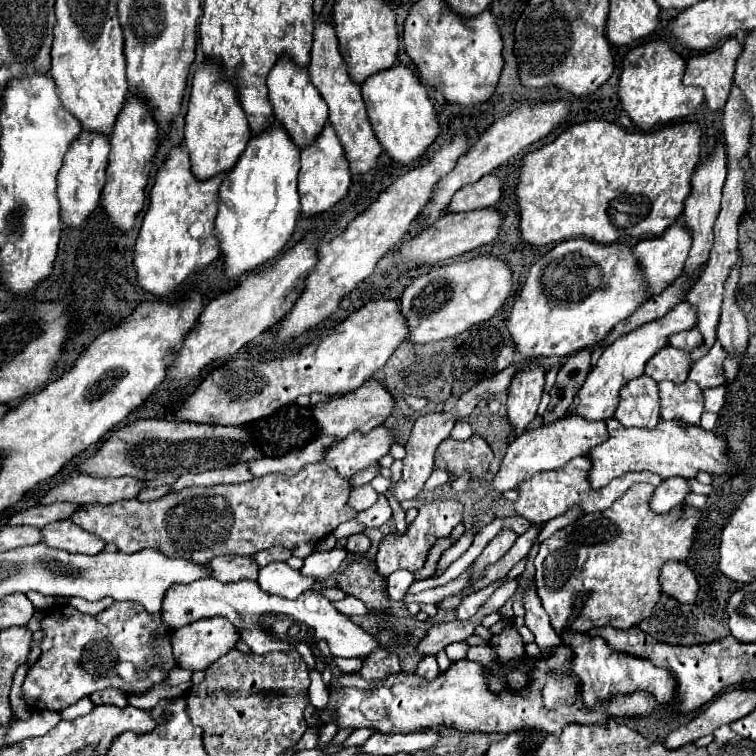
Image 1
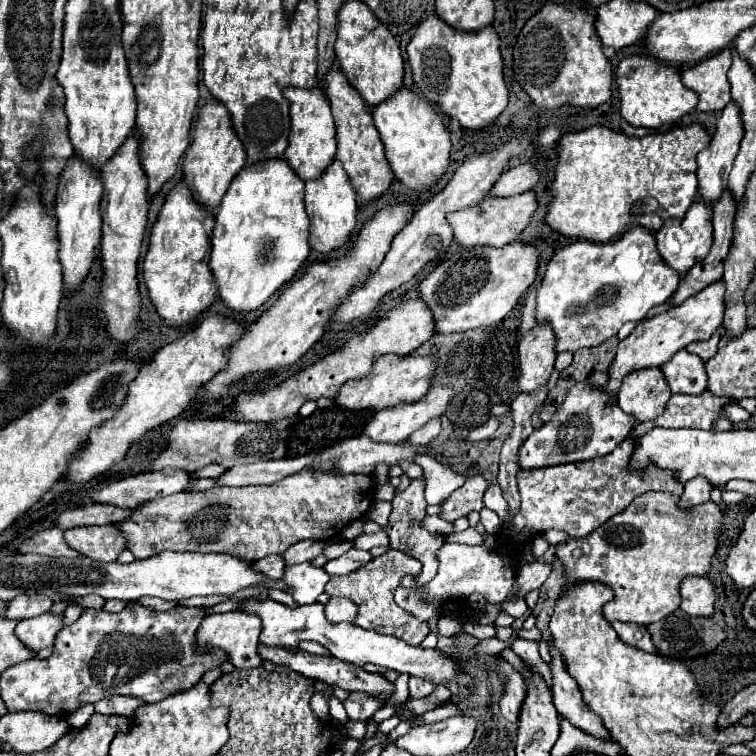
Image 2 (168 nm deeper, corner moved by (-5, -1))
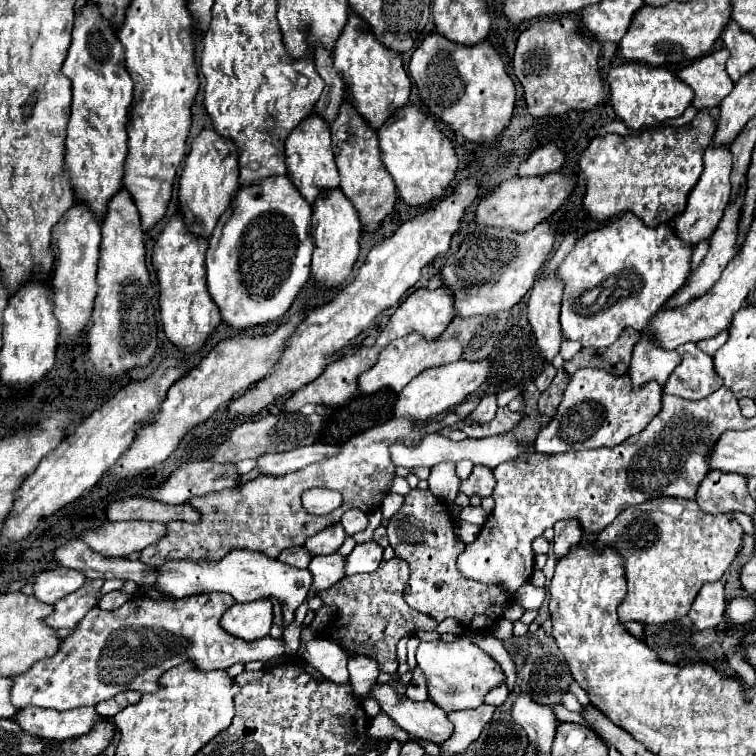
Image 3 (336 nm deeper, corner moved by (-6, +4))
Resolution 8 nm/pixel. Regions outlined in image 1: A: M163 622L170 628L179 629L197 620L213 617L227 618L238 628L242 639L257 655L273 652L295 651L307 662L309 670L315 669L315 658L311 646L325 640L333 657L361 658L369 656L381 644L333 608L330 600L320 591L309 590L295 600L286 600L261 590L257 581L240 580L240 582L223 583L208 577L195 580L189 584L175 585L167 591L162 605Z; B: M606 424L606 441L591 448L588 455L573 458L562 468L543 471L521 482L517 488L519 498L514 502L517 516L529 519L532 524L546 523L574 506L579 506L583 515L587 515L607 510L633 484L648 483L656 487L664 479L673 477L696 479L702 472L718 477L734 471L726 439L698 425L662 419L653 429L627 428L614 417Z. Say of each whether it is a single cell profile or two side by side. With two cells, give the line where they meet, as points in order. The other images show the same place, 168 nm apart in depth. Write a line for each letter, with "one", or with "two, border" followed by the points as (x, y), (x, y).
A: one
B: two, border (588, 455), (591, 462), (588, 482), (595, 489), (633, 471), (654, 472), (664, 478)

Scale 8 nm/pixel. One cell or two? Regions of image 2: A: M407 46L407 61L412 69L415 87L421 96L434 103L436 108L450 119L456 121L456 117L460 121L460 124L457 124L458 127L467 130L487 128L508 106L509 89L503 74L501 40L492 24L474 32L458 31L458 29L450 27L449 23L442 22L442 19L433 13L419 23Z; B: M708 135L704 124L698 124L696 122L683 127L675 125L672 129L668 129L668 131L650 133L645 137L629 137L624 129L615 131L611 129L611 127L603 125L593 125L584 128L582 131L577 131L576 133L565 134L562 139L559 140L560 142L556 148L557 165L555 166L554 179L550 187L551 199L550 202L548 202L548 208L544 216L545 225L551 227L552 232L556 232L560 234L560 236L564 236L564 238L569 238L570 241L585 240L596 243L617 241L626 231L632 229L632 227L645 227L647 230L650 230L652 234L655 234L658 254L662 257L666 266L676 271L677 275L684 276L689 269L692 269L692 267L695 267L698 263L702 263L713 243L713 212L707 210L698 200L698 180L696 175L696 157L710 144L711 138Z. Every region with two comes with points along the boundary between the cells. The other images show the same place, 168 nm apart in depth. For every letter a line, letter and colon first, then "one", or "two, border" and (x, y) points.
A: one
B: two, border (697, 199), (691, 203), (681, 218), (670, 217), (655, 234)

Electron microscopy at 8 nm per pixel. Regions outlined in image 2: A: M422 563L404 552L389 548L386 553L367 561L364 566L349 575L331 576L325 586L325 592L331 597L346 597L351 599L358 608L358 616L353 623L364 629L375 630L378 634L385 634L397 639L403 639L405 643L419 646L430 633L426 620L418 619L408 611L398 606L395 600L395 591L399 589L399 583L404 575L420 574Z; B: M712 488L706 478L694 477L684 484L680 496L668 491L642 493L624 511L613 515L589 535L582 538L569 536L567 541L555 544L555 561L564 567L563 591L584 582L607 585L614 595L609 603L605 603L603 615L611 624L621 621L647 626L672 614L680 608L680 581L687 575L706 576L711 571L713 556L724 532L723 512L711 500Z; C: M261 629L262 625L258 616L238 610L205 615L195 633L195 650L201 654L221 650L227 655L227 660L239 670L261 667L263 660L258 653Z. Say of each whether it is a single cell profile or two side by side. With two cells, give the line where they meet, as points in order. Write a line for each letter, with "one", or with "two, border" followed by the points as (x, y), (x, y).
A: one
B: two, border (679, 496), (676, 503), (682, 508), (711, 500)
C: one

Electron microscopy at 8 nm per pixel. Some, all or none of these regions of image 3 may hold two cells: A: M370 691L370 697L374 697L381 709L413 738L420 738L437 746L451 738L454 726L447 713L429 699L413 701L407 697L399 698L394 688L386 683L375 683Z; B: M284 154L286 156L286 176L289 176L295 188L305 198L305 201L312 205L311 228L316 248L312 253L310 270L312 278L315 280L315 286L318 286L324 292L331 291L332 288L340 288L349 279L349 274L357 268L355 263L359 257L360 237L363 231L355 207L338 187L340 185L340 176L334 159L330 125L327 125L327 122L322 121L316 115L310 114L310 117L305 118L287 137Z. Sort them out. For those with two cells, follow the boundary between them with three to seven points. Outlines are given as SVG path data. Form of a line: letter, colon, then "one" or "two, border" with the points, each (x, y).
A: one
B: two, border (337, 188), (326, 192), (311, 204)

